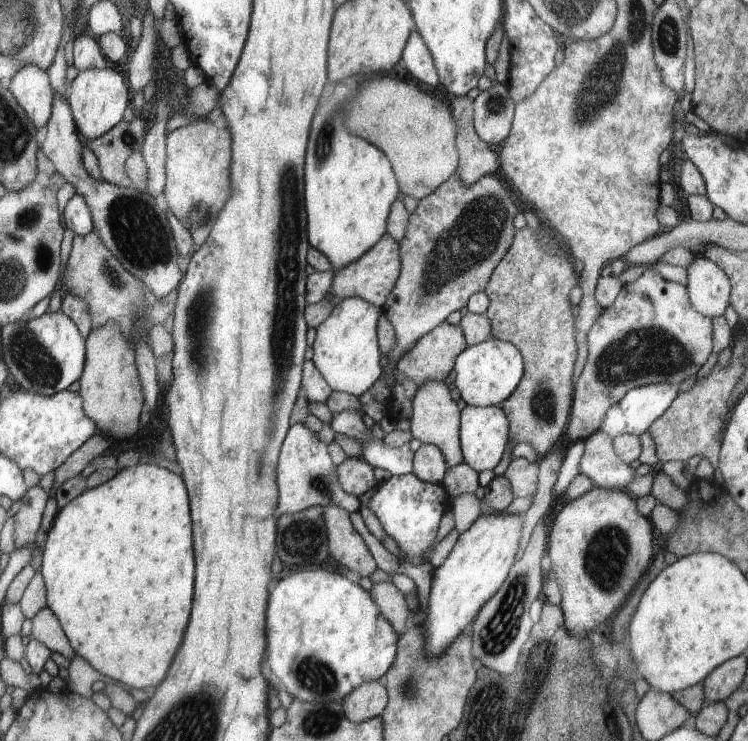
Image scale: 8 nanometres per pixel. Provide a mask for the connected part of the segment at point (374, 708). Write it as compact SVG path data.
M381 680L363 682L342 703L352 722L361 723L378 717L389 704L386 684Z

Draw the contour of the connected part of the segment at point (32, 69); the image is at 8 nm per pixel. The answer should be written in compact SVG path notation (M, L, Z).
M28 64L18 70L7 87L22 110L28 114L28 118L34 122L34 126L44 127L51 121L55 90L52 90L48 74L44 70L40 70L36 64Z

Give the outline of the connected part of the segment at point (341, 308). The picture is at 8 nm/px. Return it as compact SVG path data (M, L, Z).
M349 297L332 308L330 316L316 326L316 340L312 344L314 366L318 368L322 377L328 382L333 391L342 391L353 396L361 396L372 388L372 384L382 376L382 349L378 346L379 338L376 338L376 324L383 315L381 308L358 297Z

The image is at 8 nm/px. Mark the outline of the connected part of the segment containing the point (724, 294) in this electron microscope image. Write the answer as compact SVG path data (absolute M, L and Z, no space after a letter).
M702 255L686 269L688 298L691 305L706 318L722 316L731 304L730 279L722 268Z

